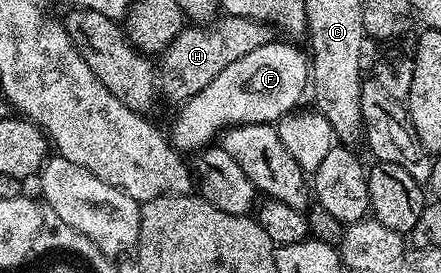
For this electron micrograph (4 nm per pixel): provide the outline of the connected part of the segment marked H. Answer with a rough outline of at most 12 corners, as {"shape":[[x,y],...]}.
{"shape":[[221,16],[186,25],[160,55],[176,104],[274,41],[266,23]]}

